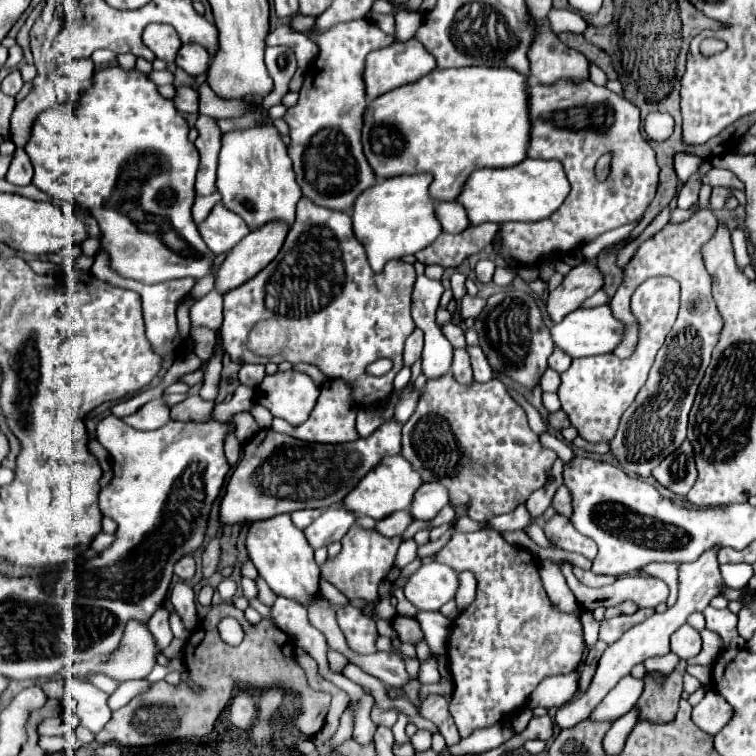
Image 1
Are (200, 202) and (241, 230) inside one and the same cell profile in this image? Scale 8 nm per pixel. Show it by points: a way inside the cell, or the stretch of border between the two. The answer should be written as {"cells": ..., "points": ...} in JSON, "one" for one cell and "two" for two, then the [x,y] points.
{"cells":"two","points":[[198,226],[209,216],[211,209],[213,209],[213,207],[217,203],[221,202]]}

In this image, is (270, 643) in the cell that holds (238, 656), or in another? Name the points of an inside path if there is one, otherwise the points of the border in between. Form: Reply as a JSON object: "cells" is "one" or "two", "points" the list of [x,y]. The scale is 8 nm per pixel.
{"cells":"one","points":[[255,653]]}

